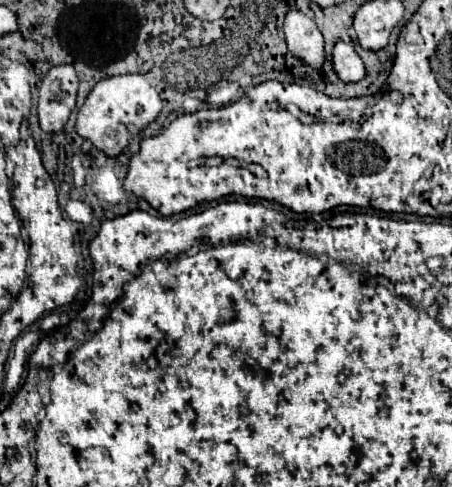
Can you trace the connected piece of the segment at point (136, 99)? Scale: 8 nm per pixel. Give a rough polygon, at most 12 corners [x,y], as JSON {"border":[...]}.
{"border":[[142,75],[102,79],[76,131],[108,157],[156,119]]}

